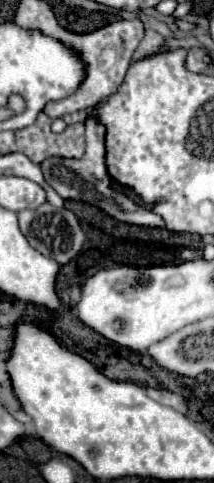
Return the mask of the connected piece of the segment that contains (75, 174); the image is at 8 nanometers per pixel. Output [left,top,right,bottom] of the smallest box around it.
[41,116,165,228]

